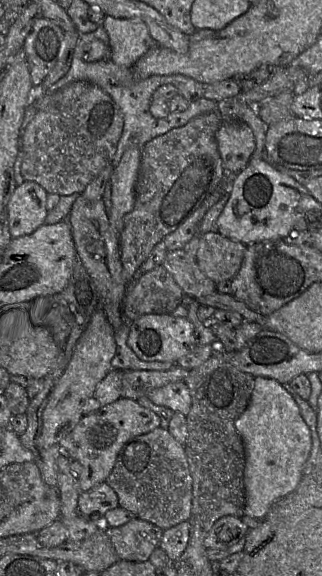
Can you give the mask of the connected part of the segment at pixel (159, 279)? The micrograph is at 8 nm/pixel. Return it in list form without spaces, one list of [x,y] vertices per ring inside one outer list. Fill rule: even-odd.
[[[163,263],[144,273],[139,273],[138,269],[136,278],[127,284],[123,312],[131,321],[144,314],[172,314],[182,302],[184,295],[182,288]]]

